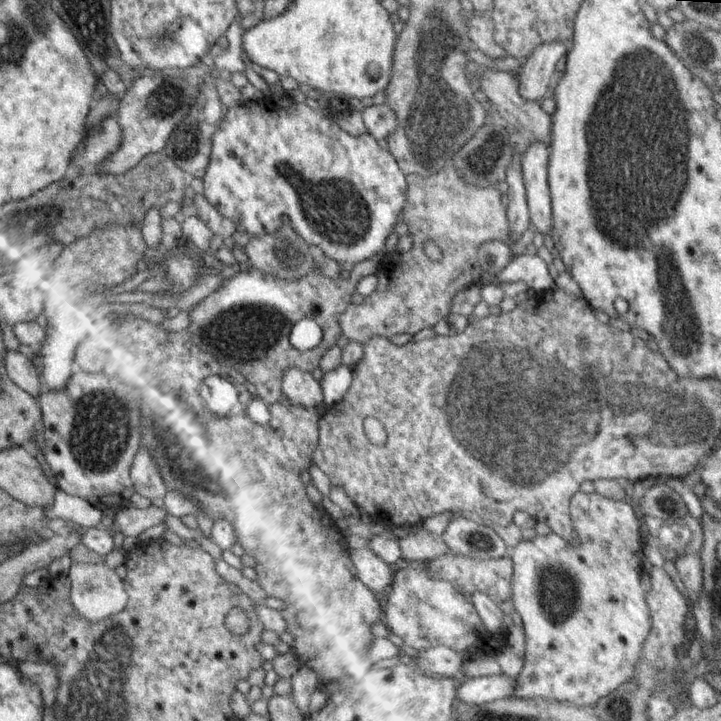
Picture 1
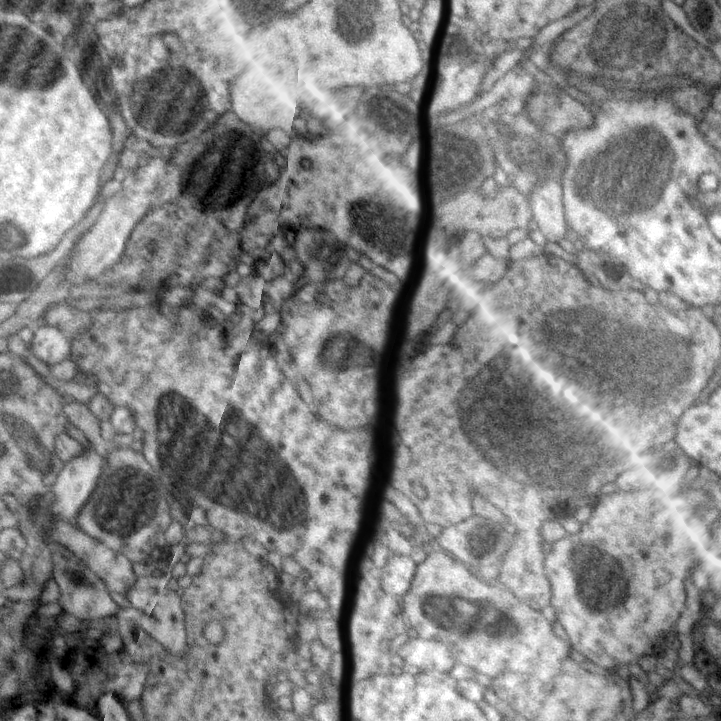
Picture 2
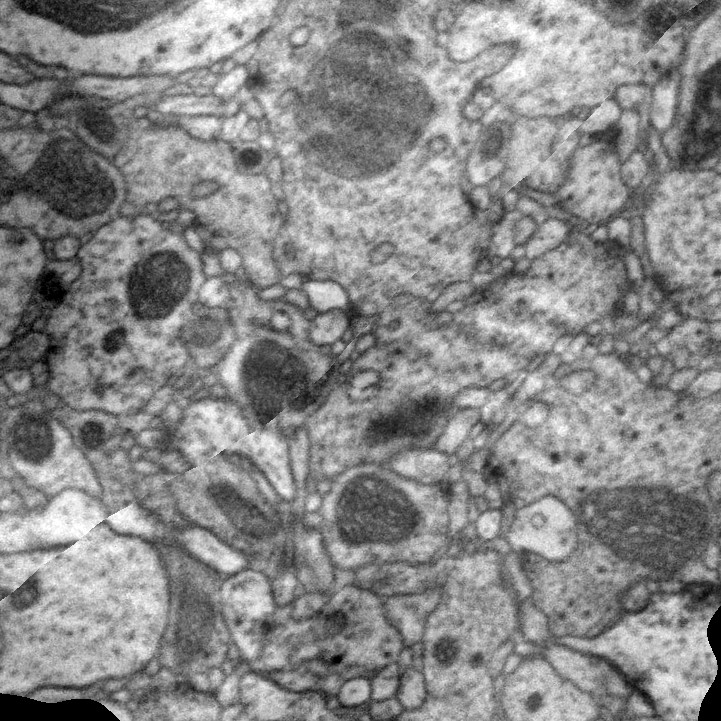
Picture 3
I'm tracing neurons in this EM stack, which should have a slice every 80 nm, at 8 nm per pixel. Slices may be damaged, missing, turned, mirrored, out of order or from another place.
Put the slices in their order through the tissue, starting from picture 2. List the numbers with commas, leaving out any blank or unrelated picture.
2, 1, 3

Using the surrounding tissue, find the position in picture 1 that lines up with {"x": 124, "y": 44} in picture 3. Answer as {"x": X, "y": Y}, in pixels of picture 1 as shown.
{"x": 574, "y": 171}

